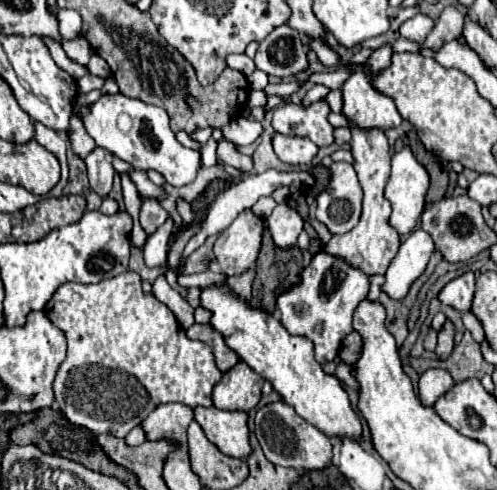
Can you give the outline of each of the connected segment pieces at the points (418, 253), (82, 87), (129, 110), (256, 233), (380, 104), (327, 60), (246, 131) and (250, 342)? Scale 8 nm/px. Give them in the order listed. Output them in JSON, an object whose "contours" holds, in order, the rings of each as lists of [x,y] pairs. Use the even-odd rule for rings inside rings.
{"contours":[[[[422,228],[414,230],[400,244],[398,256],[394,256],[394,260],[390,262],[386,270],[386,282],[382,284],[382,292],[388,294],[392,300],[402,300],[408,294],[414,280],[418,280],[424,274],[432,252],[434,242],[430,234]]],[[[86,74],[86,76],[82,76],[82,78],[78,80],[78,92],[80,92],[80,94],[88,94],[88,92],[92,92],[92,90],[102,88],[102,84],[104,84],[102,78],[92,76],[92,74]]],[[[104,94],[82,112],[82,124],[100,148],[112,152],[124,162],[130,162],[138,170],[158,170],[170,186],[184,186],[196,178],[200,168],[200,150],[182,146],[168,122],[170,118],[162,108],[124,94]]],[[[244,210],[216,240],[214,256],[218,266],[228,276],[240,276],[258,258],[262,246],[264,218],[252,210]]],[[[358,70],[354,72],[342,86],[342,92],[344,92],[344,116],[354,122],[356,126],[360,128],[394,128],[394,126],[400,126],[402,122],[402,116],[398,114],[396,106],[394,106],[394,100],[382,92],[378,92],[374,86],[372,86],[372,76],[374,72],[364,72],[364,70]]],[[[310,38],[310,40],[308,40],[308,46],[316,52],[316,56],[318,56],[318,60],[320,60],[322,64],[332,66],[332,64],[338,62],[338,56],[334,54],[334,50],[330,50],[322,40],[314,40],[314,38]]],[[[234,118],[230,124],[222,128],[222,136],[238,146],[252,144],[262,134],[262,126],[254,118]]],[[[228,284],[204,288],[200,300],[202,306],[212,312],[212,328],[224,336],[226,344],[236,354],[240,354],[240,358],[252,370],[256,370],[264,380],[272,384],[272,388],[282,396],[286,404],[296,410],[296,414],[300,414],[308,424],[316,426],[330,438],[362,438],[362,424],[358,414],[350,408],[346,390],[336,376],[326,374],[316,362],[314,346],[308,338],[292,336],[276,316],[258,308],[250,308],[244,300],[232,294]]]]}

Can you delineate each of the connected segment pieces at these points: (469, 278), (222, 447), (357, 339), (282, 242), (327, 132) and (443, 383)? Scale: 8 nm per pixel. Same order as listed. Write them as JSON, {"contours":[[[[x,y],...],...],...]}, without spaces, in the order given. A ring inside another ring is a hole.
{"contours":[[[[466,272],[466,274],[458,276],[456,280],[448,282],[438,298],[442,304],[452,306],[458,312],[470,310],[472,298],[474,298],[474,274]]],[[[194,408],[194,418],[202,426],[206,438],[218,446],[218,450],[232,458],[248,458],[252,452],[250,446],[250,430],[248,430],[248,414],[242,410],[218,410],[210,408]]],[[[352,331],[342,343],[342,347],[339,352],[339,357],[342,362],[353,363],[361,354],[362,350],[362,338],[356,332]]],[[[278,204],[274,208],[274,212],[270,214],[270,218],[266,220],[268,230],[272,234],[272,240],[278,248],[286,250],[292,248],[298,240],[298,234],[302,232],[302,218],[296,210],[292,210],[286,204]]],[[[324,98],[310,106],[288,102],[278,106],[272,116],[272,128],[284,136],[308,136],[318,146],[334,142],[334,126],[328,122],[330,106]]],[[[442,368],[426,370],[420,376],[420,382],[418,382],[418,394],[420,394],[422,404],[432,406],[452,386],[454,386],[454,380],[452,380],[452,376],[446,370],[442,370]]]]}

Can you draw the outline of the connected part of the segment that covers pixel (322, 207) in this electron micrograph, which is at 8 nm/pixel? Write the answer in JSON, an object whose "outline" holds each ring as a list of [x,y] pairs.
{"outline":[[[334,162],[330,170],[332,170],[330,184],[316,200],[318,202],[316,218],[332,234],[346,234],[360,220],[362,188],[352,164]]]}

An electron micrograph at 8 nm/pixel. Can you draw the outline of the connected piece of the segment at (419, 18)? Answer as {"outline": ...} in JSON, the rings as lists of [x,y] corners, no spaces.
{"outline":[[[416,14],[414,18],[406,20],[400,26],[400,34],[408,40],[416,40],[416,42],[424,42],[426,34],[430,34],[430,30],[434,28],[434,20],[426,14]]]}

